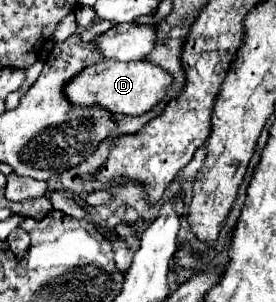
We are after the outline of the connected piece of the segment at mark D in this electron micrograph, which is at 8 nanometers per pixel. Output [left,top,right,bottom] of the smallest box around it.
[65,60,173,116]

